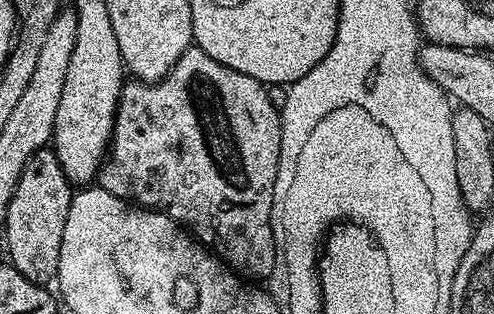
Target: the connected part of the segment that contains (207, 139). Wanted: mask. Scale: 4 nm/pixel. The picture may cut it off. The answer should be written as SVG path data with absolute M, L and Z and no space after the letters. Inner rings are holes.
M191 45L171 68L167 76L157 82L140 80L126 81L121 88L121 99L117 105L117 115L113 125L113 136L109 139L109 148L105 160L101 164L95 179L100 189L111 192L111 196L119 196L124 202L132 202L147 210L158 210L166 214L171 221L192 234L196 241L216 254L234 274L246 280L268 280L273 277L275 268L275 236L273 235L273 193L275 192L275 176L279 168L279 148L281 147L281 115L269 99L269 91L259 80L247 76L243 72L235 72L235 68L227 68L227 64L219 64L219 60L211 60L207 52L197 45Z

